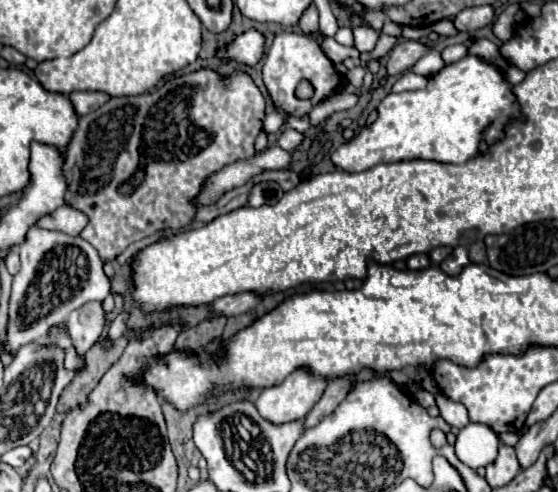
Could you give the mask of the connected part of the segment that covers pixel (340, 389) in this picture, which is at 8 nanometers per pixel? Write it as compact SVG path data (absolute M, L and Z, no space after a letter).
M344 376L340 380L332 380L328 382L322 398L318 400L318 404L306 414L304 418L304 428L312 428L316 426L318 422L322 422L326 416L330 416L336 406L344 400L344 396L348 394L348 388L350 388L350 382L352 382L352 376Z

